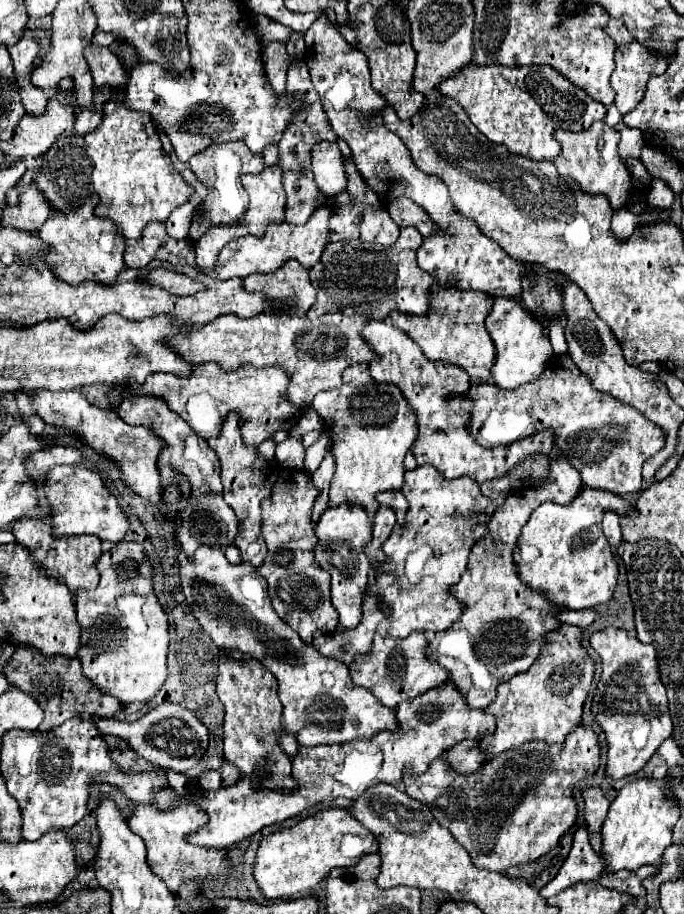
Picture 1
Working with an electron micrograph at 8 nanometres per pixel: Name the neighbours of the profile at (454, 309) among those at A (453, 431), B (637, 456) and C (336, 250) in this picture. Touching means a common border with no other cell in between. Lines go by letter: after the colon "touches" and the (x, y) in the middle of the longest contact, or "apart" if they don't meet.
A: touches (425, 354)
B: touches (481, 381)
C: touches (416, 313)

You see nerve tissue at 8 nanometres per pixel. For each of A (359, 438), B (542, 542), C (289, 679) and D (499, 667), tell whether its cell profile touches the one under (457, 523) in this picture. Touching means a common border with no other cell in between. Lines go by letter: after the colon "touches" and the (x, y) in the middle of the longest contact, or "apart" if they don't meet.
A: touches (403, 481)
B: apart
C: touches (328, 655)
D: touches (460, 579)

